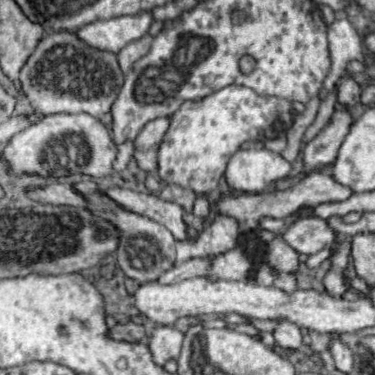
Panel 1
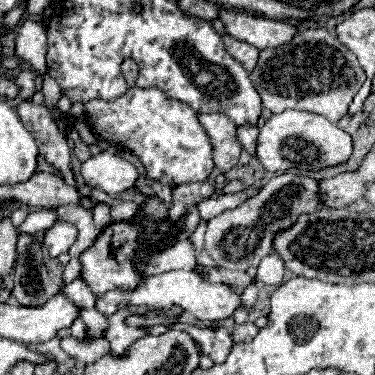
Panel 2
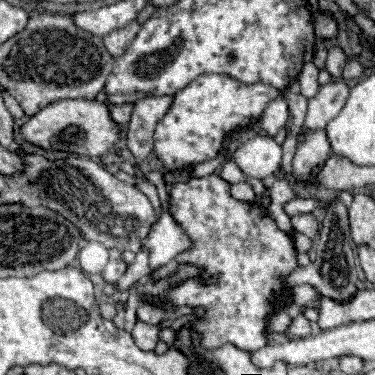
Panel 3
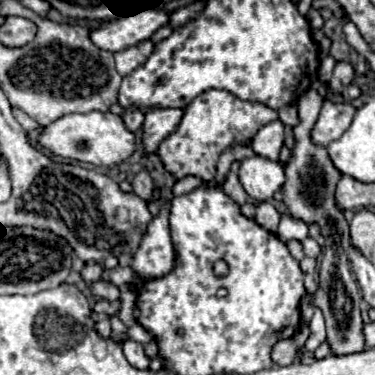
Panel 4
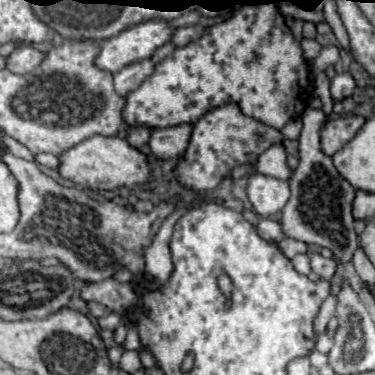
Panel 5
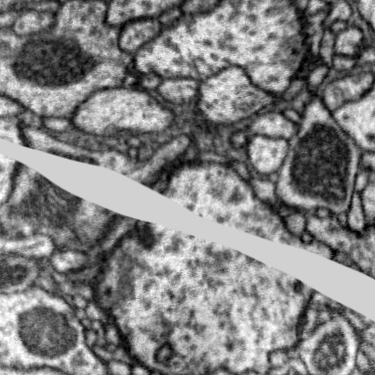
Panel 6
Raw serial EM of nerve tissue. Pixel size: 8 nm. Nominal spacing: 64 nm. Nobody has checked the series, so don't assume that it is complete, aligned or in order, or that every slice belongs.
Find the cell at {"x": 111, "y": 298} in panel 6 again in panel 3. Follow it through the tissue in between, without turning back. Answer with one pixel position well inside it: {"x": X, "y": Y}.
{"x": 239, "y": 242}

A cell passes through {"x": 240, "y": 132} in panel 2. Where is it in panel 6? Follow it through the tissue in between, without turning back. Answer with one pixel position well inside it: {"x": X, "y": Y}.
{"x": 149, "y": 82}

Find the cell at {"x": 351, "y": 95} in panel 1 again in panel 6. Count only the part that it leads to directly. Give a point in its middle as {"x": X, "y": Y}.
{"x": 350, "y": 43}

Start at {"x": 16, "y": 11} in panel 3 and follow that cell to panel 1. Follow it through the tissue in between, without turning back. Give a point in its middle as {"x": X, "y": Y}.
{"x": 17, "y": 38}

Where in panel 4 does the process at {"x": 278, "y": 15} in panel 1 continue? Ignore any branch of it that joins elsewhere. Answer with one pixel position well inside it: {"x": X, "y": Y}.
{"x": 253, "y": 39}

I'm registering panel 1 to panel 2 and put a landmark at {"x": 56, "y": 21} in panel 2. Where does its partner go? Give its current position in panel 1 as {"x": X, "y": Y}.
{"x": 317, "y": 23}

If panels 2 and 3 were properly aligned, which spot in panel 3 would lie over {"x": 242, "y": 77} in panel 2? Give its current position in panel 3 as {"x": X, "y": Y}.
{"x": 120, "y": 63}

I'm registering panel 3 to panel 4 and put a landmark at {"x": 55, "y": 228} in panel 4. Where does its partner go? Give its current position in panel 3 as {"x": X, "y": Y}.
{"x": 53, "y": 214}

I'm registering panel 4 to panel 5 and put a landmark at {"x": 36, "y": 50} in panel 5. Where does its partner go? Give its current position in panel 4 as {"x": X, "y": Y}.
{"x": 37, "y": 23}

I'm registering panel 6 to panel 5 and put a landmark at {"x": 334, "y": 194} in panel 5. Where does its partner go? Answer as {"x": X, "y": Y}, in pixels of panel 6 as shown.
{"x": 335, "y": 152}

